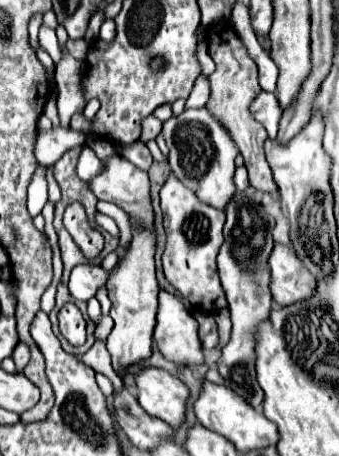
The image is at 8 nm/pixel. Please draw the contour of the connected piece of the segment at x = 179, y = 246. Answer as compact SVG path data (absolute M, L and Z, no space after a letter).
M169 174L165 186L161 188L161 210L163 210L163 228L167 234L163 252L165 278L197 310L213 312L215 308L226 307L228 304L223 295L225 292L221 288L215 262L215 256L223 242L221 228L225 222L225 212L201 202L181 180L175 178L175 174Z

